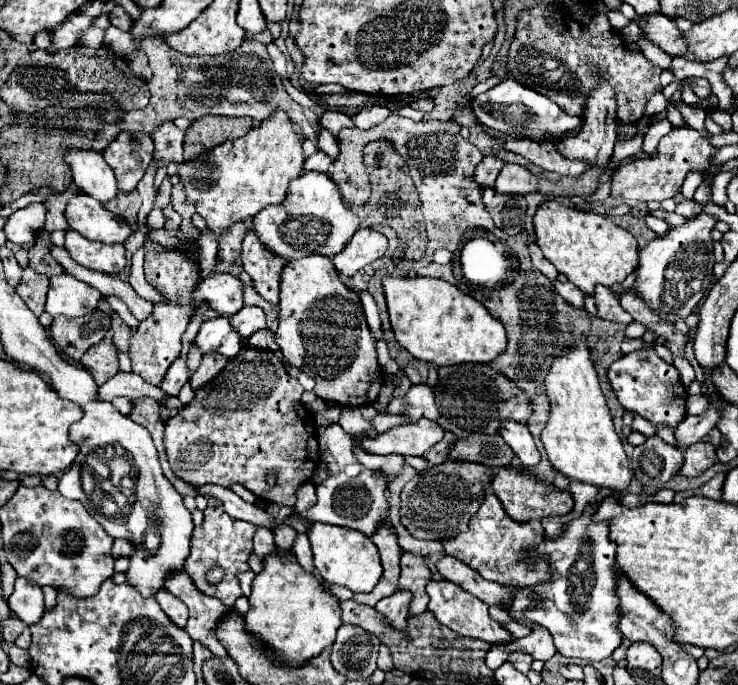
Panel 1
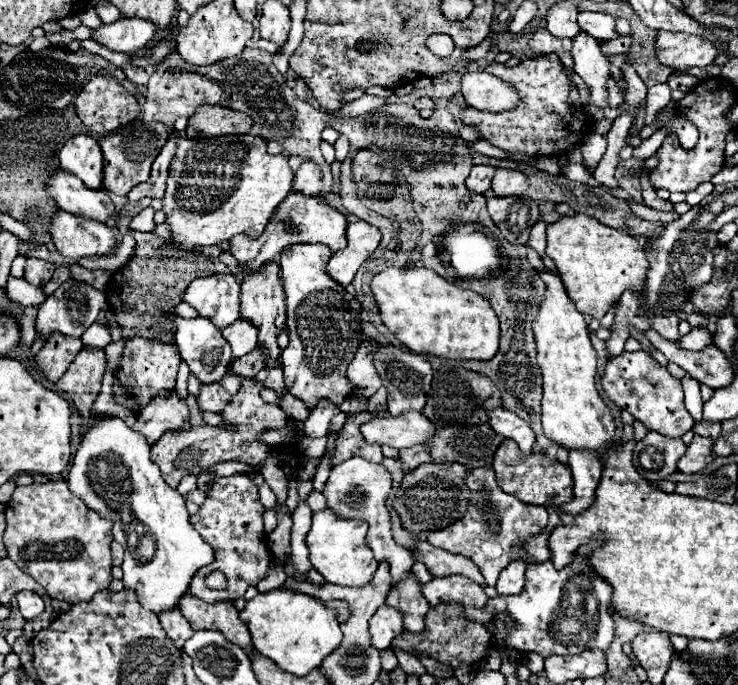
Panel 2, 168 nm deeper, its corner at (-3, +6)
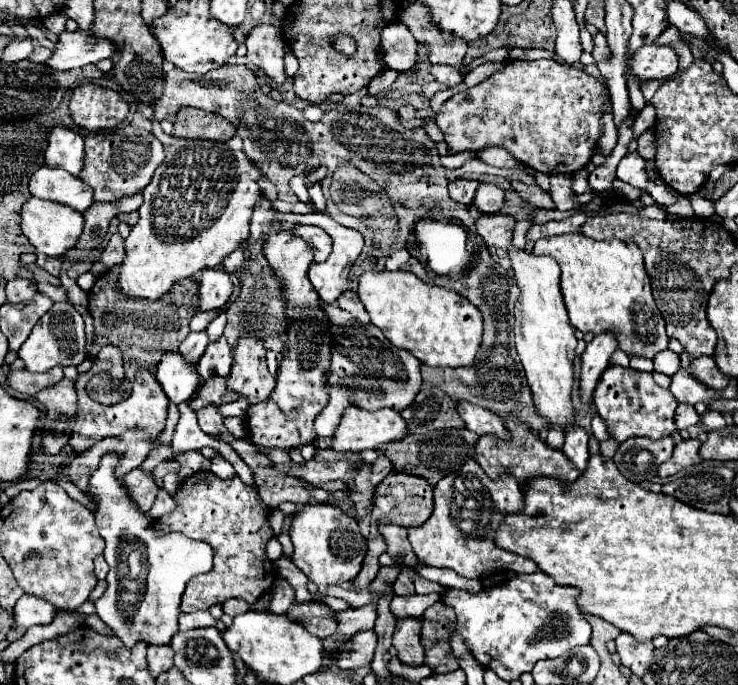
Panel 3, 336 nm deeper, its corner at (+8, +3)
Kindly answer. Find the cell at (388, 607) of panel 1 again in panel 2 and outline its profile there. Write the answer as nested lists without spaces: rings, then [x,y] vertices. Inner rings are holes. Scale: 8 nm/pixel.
[[[381,606],[369,622],[371,646],[377,650],[391,648],[391,640],[403,632],[403,614],[391,606]]]

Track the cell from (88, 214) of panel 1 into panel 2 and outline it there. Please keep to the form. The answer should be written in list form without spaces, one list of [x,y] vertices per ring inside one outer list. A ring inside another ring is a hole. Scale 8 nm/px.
[[[57,170],[47,180],[47,192],[55,204],[71,214],[105,222],[113,214],[113,202],[105,190],[91,190],[69,172]]]

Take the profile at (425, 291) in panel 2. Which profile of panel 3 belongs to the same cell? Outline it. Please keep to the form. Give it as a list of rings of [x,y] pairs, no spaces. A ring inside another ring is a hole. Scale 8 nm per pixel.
[[[368,271],[358,279],[358,297],[364,303],[370,321],[386,335],[386,339],[400,349],[408,349],[422,363],[430,367],[468,367],[474,363],[482,345],[482,315],[462,295],[438,285],[428,285],[408,271]]]

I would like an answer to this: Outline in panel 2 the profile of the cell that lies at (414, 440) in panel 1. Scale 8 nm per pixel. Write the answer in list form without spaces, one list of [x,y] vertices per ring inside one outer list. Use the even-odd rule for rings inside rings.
[[[403,412],[393,418],[373,418],[361,426],[367,444],[387,444],[397,450],[425,444],[433,438],[435,426],[421,412]]]

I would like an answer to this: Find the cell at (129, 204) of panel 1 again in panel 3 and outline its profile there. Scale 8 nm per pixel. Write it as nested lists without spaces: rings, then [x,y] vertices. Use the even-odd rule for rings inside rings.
[[[114,265],[108,273],[100,275],[94,287],[88,291],[88,311],[94,317],[96,327],[96,339],[88,355],[98,353],[104,345],[116,345],[124,353],[124,365],[136,363],[136,369],[158,365],[164,351],[178,351],[178,345],[188,337],[188,323],[196,315],[196,307],[200,301],[200,285],[188,277],[178,281],[176,289],[170,289],[156,301],[150,301],[126,297],[118,289],[118,275],[120,265]]]

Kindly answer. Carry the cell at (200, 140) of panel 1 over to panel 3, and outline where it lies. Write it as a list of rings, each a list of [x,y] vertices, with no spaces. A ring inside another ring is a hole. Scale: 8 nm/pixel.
[[[182,107],[174,121],[174,135],[186,139],[228,141],[236,135],[236,127],[216,113],[196,107]]]

